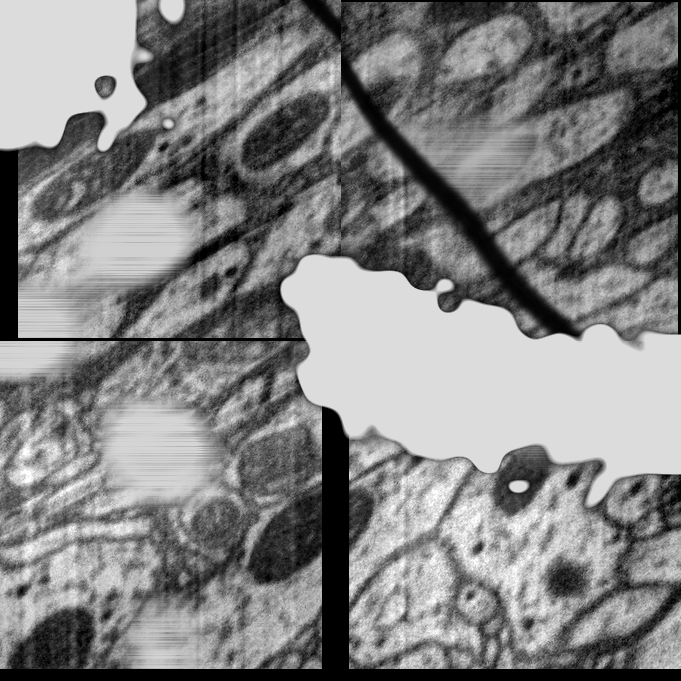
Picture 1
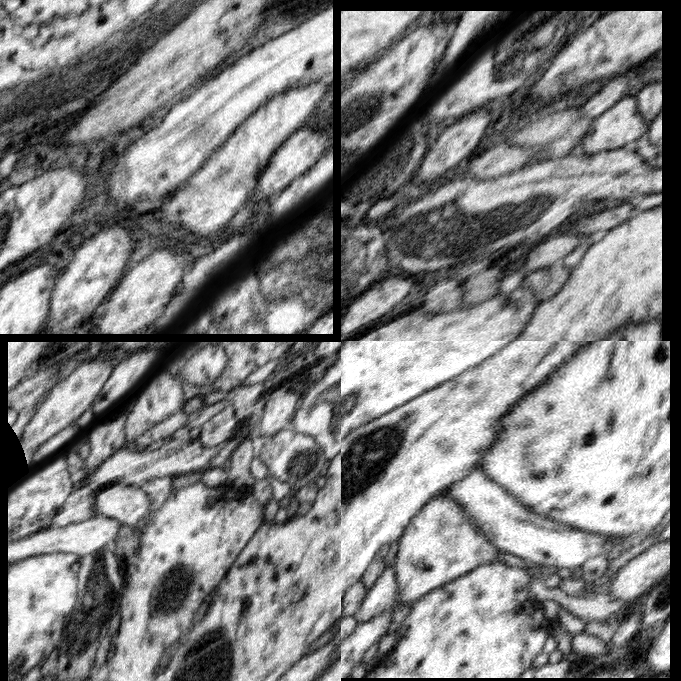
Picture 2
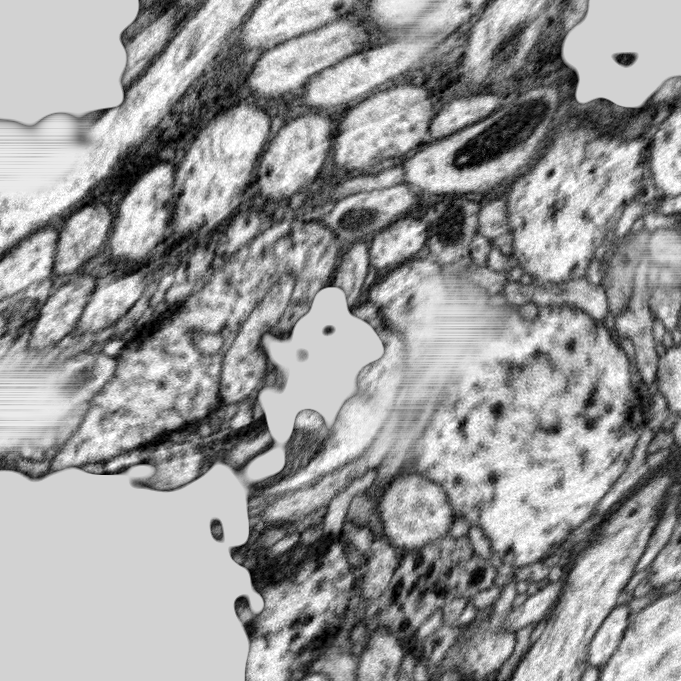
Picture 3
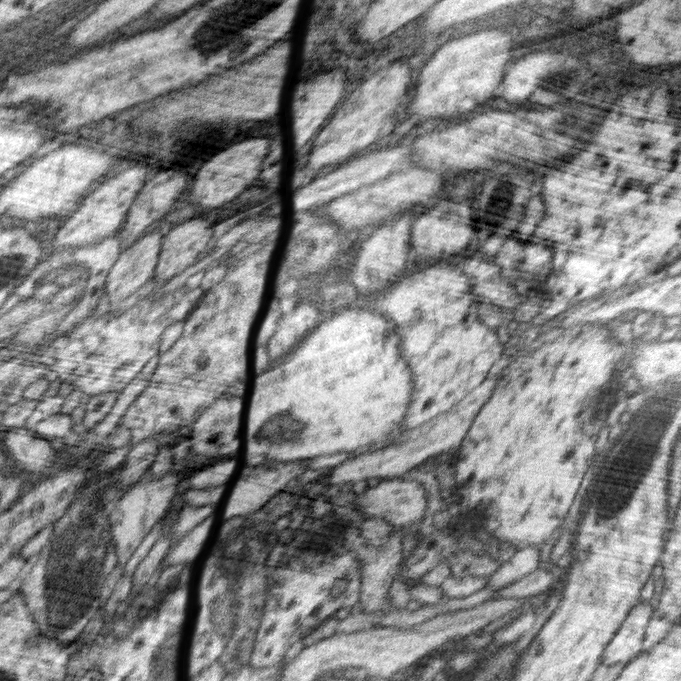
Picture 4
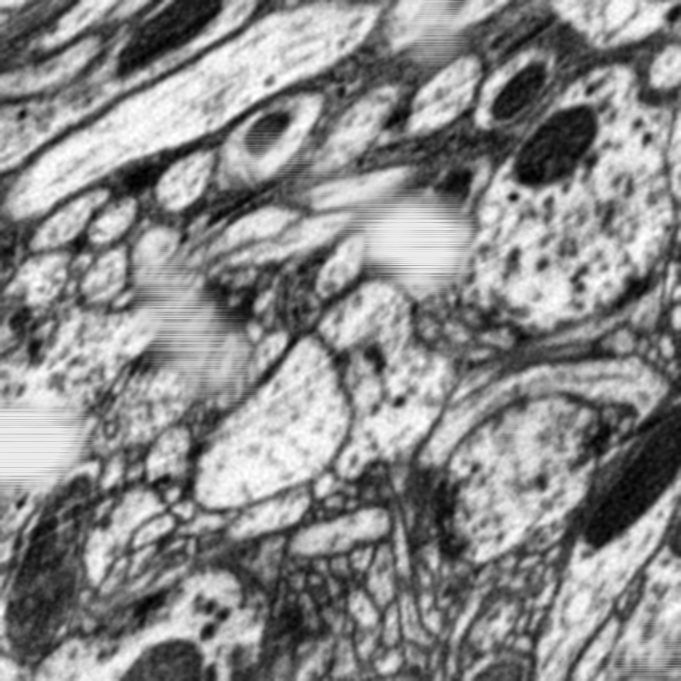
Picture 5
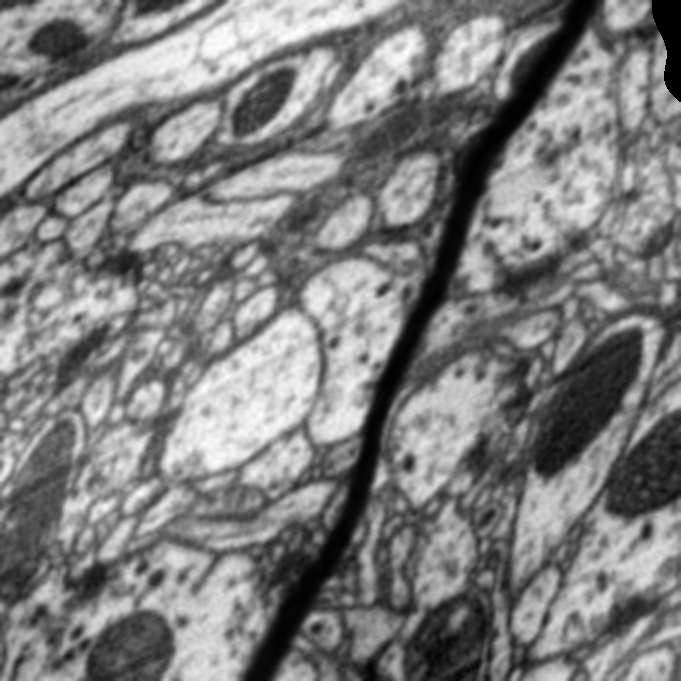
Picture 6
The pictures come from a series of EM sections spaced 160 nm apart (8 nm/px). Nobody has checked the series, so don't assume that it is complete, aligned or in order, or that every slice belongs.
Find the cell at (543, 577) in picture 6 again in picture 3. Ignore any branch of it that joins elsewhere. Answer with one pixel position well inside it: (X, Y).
(605, 642)

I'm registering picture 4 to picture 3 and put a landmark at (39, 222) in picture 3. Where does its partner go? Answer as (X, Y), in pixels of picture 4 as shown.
(107, 182)

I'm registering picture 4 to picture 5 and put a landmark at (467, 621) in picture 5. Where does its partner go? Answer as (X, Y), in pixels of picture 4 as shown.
(479, 586)

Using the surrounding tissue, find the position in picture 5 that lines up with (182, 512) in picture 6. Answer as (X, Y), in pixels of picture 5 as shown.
(208, 545)

